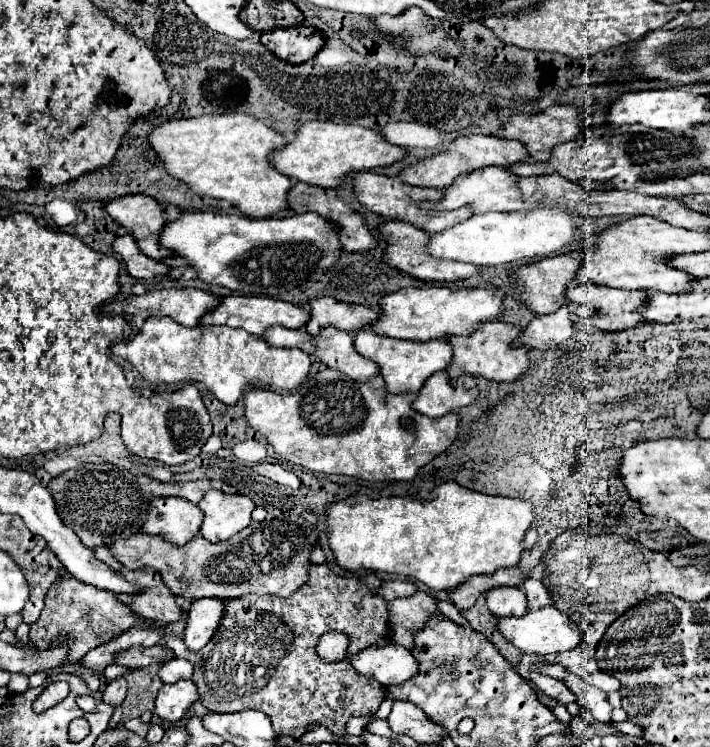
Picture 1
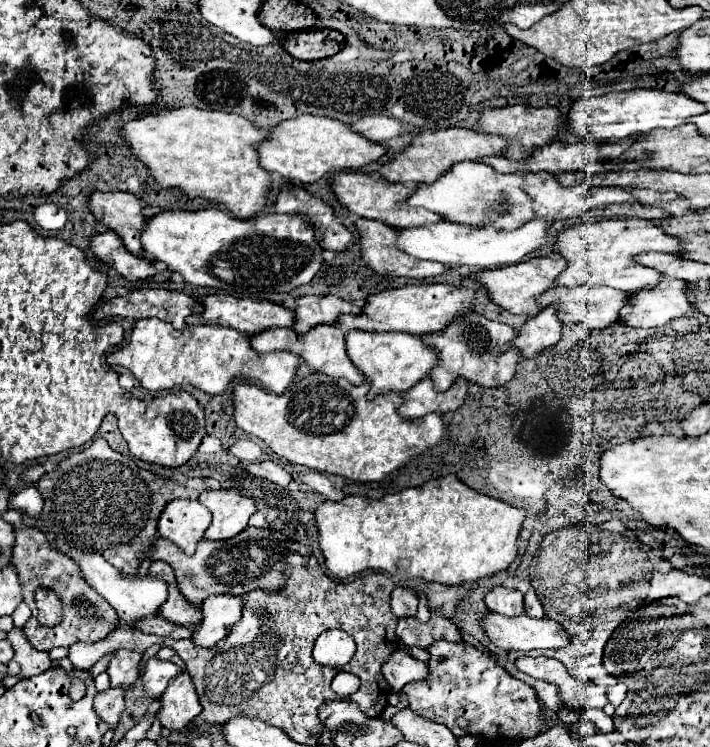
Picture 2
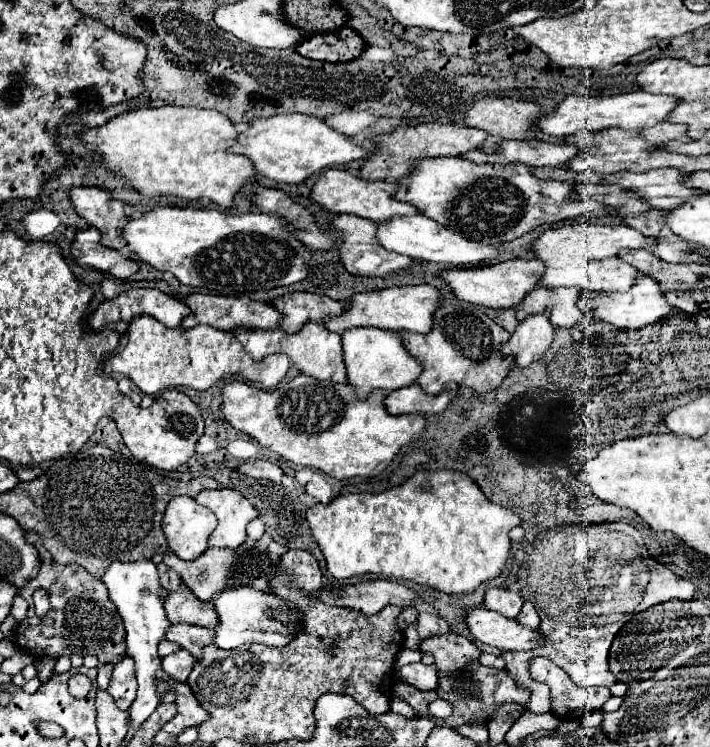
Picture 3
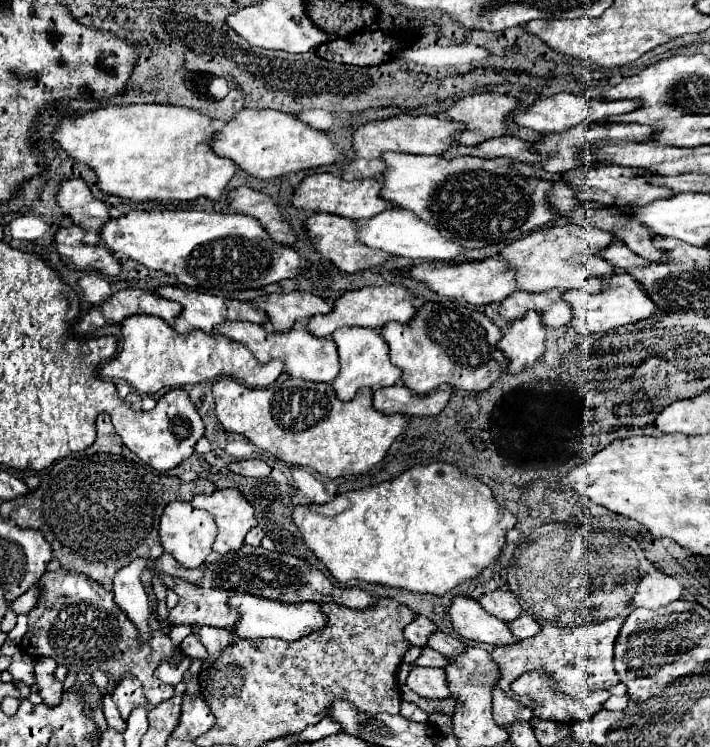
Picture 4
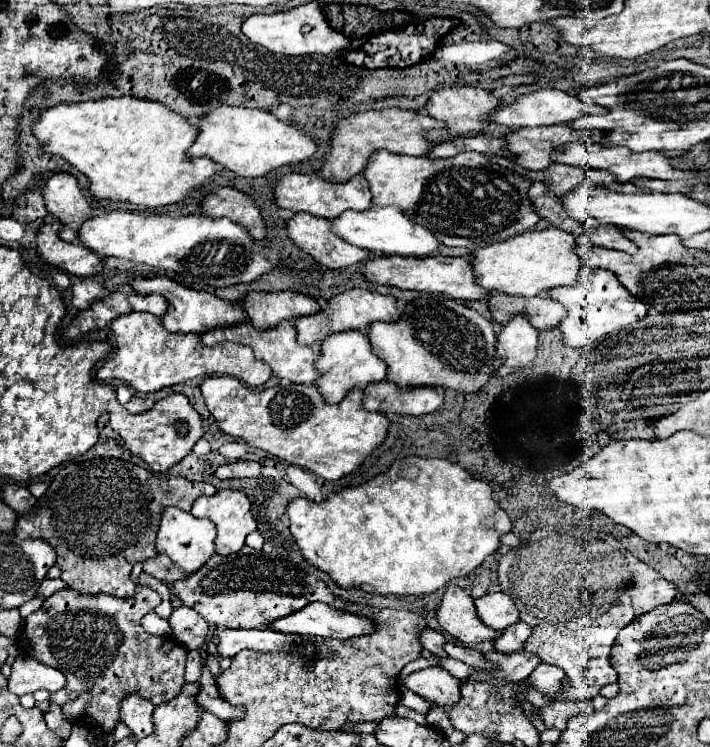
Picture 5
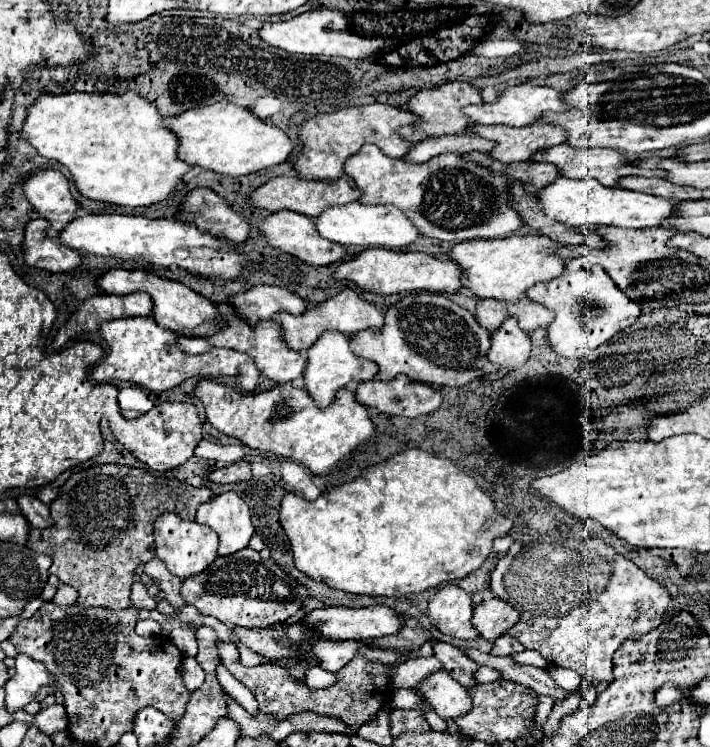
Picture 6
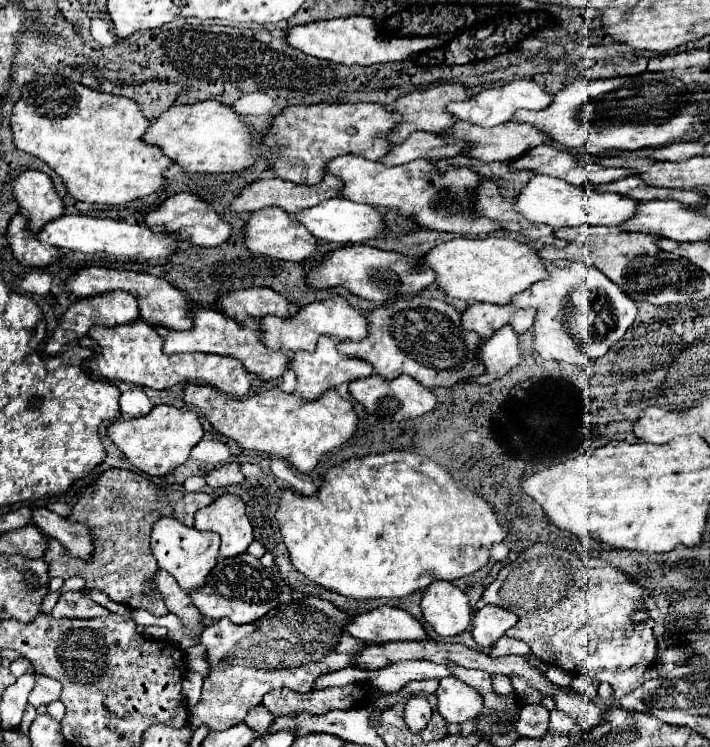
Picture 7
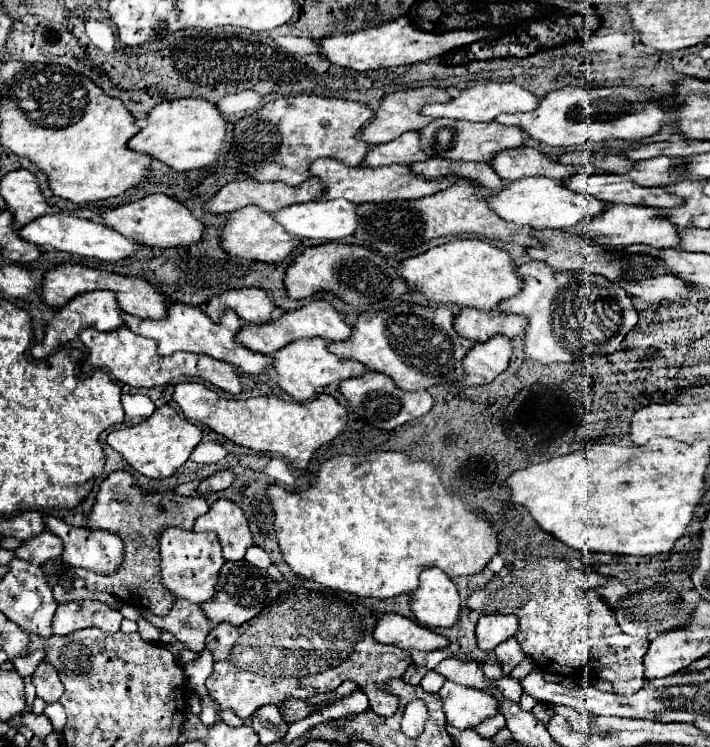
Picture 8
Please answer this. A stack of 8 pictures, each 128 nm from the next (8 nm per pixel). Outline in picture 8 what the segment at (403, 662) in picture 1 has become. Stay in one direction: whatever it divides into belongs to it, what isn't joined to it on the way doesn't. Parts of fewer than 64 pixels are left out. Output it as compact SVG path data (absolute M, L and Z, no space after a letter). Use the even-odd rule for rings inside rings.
M444 682L438 694L442 698L442 710L446 714L446 722L458 730L476 728L486 718L498 714L496 698L484 690L474 690L454 682Z

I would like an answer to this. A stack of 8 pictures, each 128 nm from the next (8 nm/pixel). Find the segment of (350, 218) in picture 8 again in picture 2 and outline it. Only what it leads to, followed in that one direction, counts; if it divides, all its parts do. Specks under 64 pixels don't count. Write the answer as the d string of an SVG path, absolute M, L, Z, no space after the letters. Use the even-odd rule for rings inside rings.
M530 220L528 224L520 226L512 232L496 232L492 226L466 226L466 224L454 224L454 222L438 222L430 226L412 226L398 230L396 246L398 250L420 258L420 260L434 260L442 262L448 268L458 266L478 266L478 268L500 268L510 266L516 262L522 262L524 254L540 248L546 244L548 238L548 222L544 220Z

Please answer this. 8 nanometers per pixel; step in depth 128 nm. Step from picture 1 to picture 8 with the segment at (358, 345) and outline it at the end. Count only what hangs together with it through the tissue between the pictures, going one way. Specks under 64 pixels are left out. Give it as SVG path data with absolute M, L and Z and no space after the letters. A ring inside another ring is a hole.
M310 338L310 340L296 340L292 344L288 344L286 348L280 348L272 358L272 366L278 374L278 386L290 394L294 400L304 402L310 400L318 388L328 386L330 382L342 382L346 378L356 378L362 376L366 372L366 368L362 364L358 364L356 360L344 360L338 358L334 354L330 354L326 350L328 342L322 338Z

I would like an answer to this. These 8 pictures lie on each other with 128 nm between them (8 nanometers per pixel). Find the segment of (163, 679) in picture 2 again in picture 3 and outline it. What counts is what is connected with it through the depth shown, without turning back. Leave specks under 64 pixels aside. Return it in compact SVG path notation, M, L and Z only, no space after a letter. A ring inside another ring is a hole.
M136 560L134 564L122 564L114 562L102 582L108 586L110 600L118 608L124 626L126 626L126 652L136 662L136 678L138 678L138 696L134 704L130 706L130 724L134 730L138 730L146 718L156 710L158 698L156 698L156 672L162 668L162 660L158 656L158 644L164 638L164 632L168 632L168 618L162 608L162 598L158 598L160 582L158 582L158 570L152 564L152 560Z

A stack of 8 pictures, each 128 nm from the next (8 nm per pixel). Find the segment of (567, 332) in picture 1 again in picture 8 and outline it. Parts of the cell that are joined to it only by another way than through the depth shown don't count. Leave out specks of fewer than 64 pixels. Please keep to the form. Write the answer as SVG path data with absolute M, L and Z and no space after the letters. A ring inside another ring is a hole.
M494 336L488 342L474 344L468 356L464 356L464 380L462 384L488 384L508 368L512 356L512 344L504 336Z

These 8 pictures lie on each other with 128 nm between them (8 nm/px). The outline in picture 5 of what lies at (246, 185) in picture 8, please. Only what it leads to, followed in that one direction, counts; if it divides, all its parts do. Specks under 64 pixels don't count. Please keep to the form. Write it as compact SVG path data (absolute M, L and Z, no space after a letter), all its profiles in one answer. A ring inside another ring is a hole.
M286 174L284 178L278 180L278 184L274 188L274 202L280 208L292 210L292 212L308 212L308 214L332 220L350 208L354 208L354 210L370 208L372 196L370 196L368 180L360 174L356 174L352 180L348 180L344 184L328 182L328 180L320 178L318 174Z

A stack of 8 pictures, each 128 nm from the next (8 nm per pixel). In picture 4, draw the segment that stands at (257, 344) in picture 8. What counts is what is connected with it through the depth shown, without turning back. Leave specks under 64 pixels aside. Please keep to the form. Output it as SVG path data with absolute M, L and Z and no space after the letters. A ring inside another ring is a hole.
M364 286L364 288L342 294L336 300L330 314L312 316L308 322L308 332L312 332L318 338L330 338L332 332L342 326L364 326L364 328L380 330L388 322L406 324L416 314L416 310L412 306L412 298L414 298L414 294L410 290L406 290L404 286L380 286L380 288Z

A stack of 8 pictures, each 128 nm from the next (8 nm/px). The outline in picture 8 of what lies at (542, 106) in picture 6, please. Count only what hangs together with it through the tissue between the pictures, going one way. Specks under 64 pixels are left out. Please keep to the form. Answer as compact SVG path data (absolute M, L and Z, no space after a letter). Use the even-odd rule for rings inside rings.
M484 82L484 84L474 84L466 90L460 92L458 98L452 98L450 102L444 104L426 104L424 116L432 118L454 118L454 120L468 120L468 122L492 122L498 114L502 112L530 112L538 106L538 98L528 92L526 88L514 84L514 82Z

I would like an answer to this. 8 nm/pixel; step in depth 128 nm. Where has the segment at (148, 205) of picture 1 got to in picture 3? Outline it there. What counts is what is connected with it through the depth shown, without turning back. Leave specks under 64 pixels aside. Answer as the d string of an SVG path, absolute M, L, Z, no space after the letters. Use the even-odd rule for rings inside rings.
M76 186L70 190L70 202L80 218L88 222L88 226L100 230L100 244L108 248L124 248L126 242L120 234L122 226L128 222L124 214L124 202L110 196L108 190Z

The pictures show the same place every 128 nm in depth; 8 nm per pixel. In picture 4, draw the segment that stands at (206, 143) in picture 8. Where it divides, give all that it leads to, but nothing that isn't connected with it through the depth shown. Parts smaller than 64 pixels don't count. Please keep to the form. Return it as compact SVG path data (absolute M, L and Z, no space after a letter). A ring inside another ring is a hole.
M244 108L214 134L210 144L218 156L232 160L238 168L260 180L272 180L282 174L332 164L342 158L324 132L278 110Z

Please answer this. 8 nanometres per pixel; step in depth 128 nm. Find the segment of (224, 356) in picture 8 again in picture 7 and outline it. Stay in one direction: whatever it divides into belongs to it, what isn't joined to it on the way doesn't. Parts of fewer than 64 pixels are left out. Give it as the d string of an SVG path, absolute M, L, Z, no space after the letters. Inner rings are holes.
M192 308L190 310L192 328L178 332L170 328L158 326L156 332L164 338L164 352L166 354L184 354L184 352L206 352L206 354L220 354L236 358L244 364L244 368L252 374L256 374L262 380L278 380L288 370L288 356L276 350L264 348L260 342L260 324L254 318L244 320L244 324L238 324L232 318L226 318L218 310L210 308Z

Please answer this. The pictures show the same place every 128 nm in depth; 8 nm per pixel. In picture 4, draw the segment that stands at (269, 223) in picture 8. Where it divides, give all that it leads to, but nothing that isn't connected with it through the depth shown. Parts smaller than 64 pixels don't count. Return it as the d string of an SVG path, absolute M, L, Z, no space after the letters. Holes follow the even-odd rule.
M312 214L308 220L304 220L304 228L306 228L306 234L308 234L314 250L320 252L324 258L328 258L342 272L354 274L358 270L372 268L372 266L378 266L378 264L390 260L386 252L380 252L380 250L374 250L374 248L360 244L356 240L358 226L356 226L356 222L352 222L348 218L340 218L334 214Z

